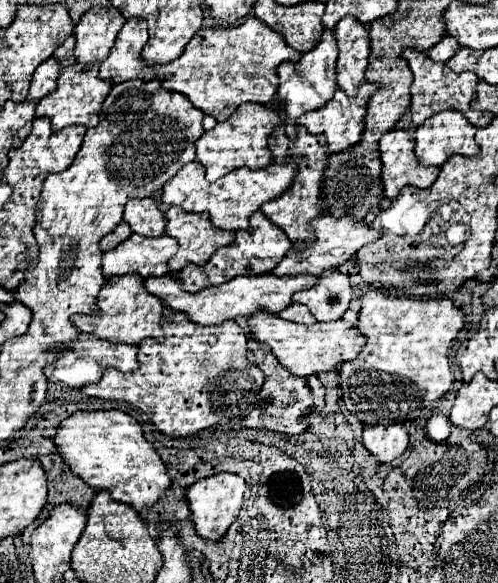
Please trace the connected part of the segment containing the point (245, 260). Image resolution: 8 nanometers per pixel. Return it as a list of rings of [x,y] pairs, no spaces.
[[[256,211],[250,217],[250,229],[236,231],[234,245],[226,245],[226,247],[218,249],[210,257],[210,261],[204,263],[204,265],[186,265],[186,269],[182,269],[176,277],[182,281],[182,287],[186,291],[196,293],[200,289],[224,283],[224,281],[228,281],[232,277],[238,277],[238,275],[262,275],[262,273],[268,273],[278,265],[278,261],[286,255],[286,251],[290,247],[292,247],[292,241],[288,239],[288,235],[278,225],[268,221],[268,217],[264,217],[262,211]]]

